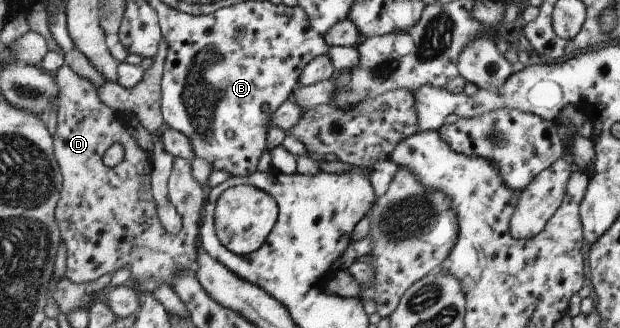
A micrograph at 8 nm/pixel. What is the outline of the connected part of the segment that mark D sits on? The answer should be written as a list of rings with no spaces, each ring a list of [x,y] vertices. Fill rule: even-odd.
[[[66,64],[58,67],[55,75],[56,86],[58,86],[58,104],[56,110],[56,130],[54,130],[54,134],[52,134],[51,139],[53,146],[53,155],[58,163],[61,181],[60,181],[60,192],[58,197],[57,206],[54,207],[54,218],[56,218],[56,222],[59,228],[60,240],[62,240],[62,244],[64,244],[64,248],[66,248],[66,265],[64,276],[73,282],[92,282],[97,278],[100,278],[102,275],[113,274],[116,272],[118,268],[122,268],[122,266],[128,266],[128,272],[130,272],[130,278],[125,282],[125,284],[134,289],[136,286],[136,282],[138,282],[138,290],[142,290],[142,292],[154,292],[160,284],[170,285],[170,282],[174,280],[174,276],[176,276],[176,272],[180,272],[180,270],[186,270],[186,268],[196,267],[196,248],[199,246],[199,234],[198,228],[200,228],[201,224],[201,213],[202,208],[204,206],[204,202],[206,199],[206,187],[200,186],[194,178],[192,178],[191,170],[191,161],[186,160],[186,158],[182,157],[174,157],[174,162],[172,162],[171,171],[169,174],[169,178],[167,180],[167,198],[170,205],[172,205],[176,209],[176,214],[181,218],[181,227],[177,234],[166,234],[164,230],[162,230],[162,226],[160,226],[160,222],[158,222],[158,217],[156,214],[156,204],[154,204],[154,200],[151,197],[151,188],[150,188],[150,172],[152,170],[151,165],[151,157],[150,155],[145,155],[138,148],[138,144],[136,144],[136,140],[134,140],[134,136],[132,134],[128,134],[126,132],[126,128],[124,128],[124,124],[119,117],[119,115],[114,114],[113,110],[110,110],[108,106],[104,106],[100,99],[98,98],[97,92],[94,91],[92,87],[92,83],[84,77],[78,76],[74,73]],[[118,144],[123,148],[123,158],[121,162],[116,164],[113,167],[106,167],[102,164],[102,154],[112,145]]]

